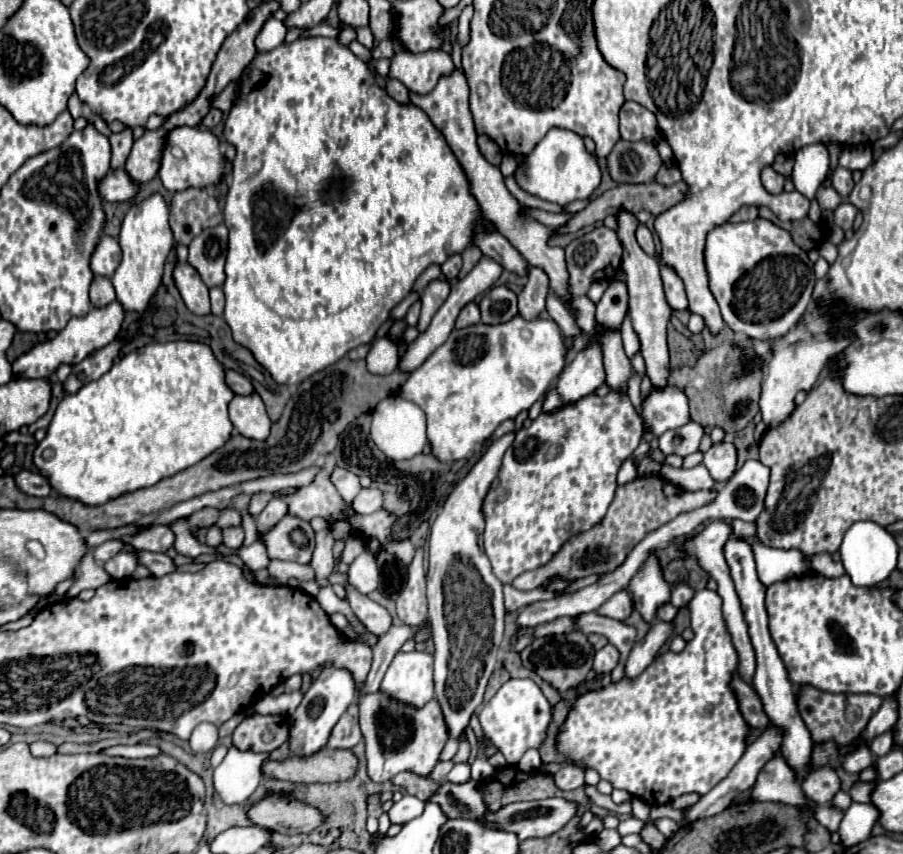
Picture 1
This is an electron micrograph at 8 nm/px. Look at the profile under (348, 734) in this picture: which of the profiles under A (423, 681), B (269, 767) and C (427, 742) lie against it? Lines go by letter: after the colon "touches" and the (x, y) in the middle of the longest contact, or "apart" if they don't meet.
A: apart
B: touches (338, 748)
C: touches (358, 722)

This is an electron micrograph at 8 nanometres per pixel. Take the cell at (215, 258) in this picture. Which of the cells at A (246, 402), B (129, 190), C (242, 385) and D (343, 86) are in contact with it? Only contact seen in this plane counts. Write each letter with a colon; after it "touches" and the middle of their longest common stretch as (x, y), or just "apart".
A: apart
B: apart
C: apart
D: touches (224, 264)

